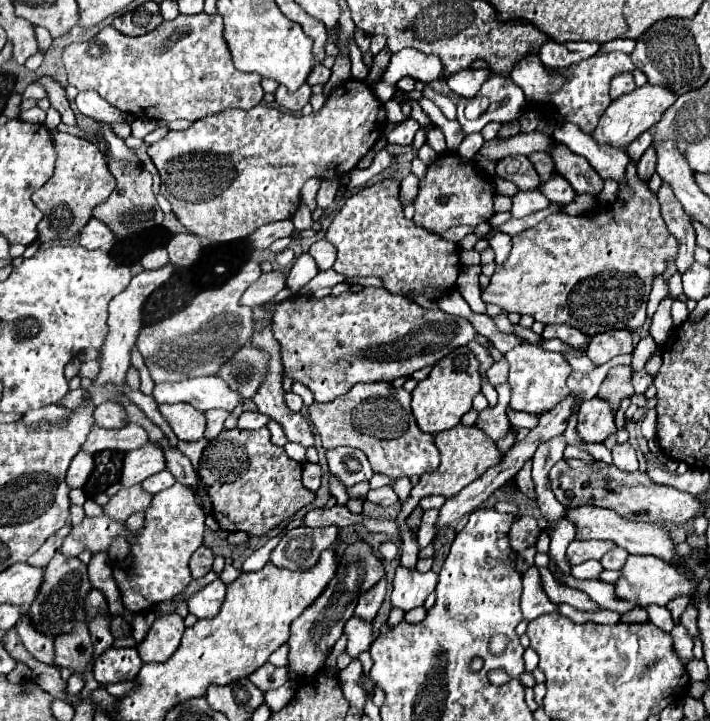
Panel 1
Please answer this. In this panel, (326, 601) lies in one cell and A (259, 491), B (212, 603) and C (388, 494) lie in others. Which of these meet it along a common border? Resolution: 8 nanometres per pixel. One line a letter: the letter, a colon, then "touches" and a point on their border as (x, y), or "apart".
A: apart
B: apart
C: apart

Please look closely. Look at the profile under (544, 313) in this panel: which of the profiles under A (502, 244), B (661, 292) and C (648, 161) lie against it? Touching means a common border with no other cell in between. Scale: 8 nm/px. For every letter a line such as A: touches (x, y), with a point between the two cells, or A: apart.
A: touches (508, 253)
B: touches (649, 294)
C: touches (639, 175)

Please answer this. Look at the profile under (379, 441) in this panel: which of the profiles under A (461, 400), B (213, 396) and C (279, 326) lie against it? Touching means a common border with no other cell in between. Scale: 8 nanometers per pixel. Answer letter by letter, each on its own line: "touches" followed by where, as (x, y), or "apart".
A: touches (415, 420)
B: apart
C: touches (350, 389)

